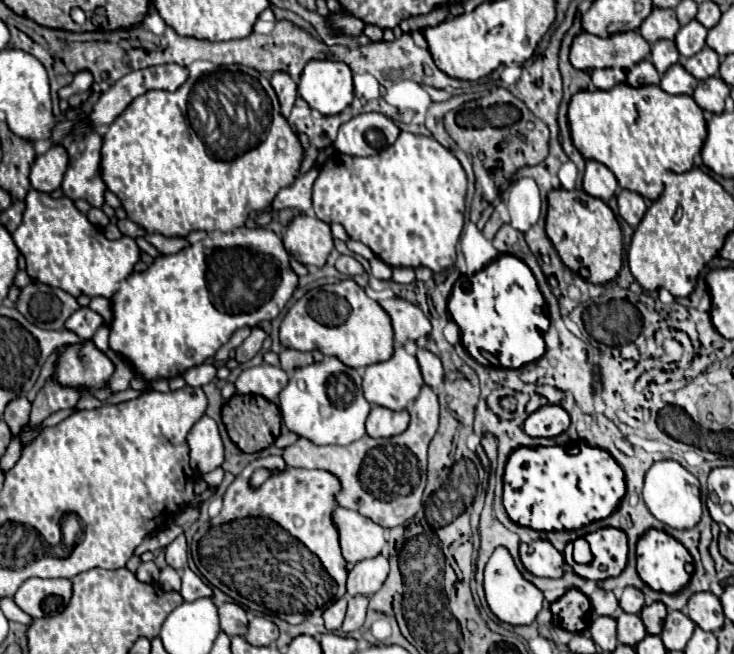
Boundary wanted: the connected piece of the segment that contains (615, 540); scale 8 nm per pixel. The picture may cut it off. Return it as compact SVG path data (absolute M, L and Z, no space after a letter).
M600 528L596 532L590 532L584 536L590 552L592 562L590 564L576 564L572 558L572 546L566 544L564 558L574 568L574 572L588 580L604 580L618 576L626 566L626 554L628 554L628 538L618 528Z

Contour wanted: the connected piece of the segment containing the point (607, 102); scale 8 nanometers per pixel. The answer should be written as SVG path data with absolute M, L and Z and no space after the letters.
M618 84L610 90L578 92L568 108L574 146L584 158L608 166L618 184L648 200L662 194L664 172L688 172L706 138L706 118L692 96L670 96L660 86L632 88Z

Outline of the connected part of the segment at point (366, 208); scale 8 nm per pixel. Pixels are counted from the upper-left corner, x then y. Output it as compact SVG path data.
M402 132L388 150L366 158L336 152L320 170L314 182L312 200L320 220L342 224L352 240L366 244L380 260L394 268L428 266L440 272L456 262L456 244L460 240L466 210L466 172L458 158L432 136Z

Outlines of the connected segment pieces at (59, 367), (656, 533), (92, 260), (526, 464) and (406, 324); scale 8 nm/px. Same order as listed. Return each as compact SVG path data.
M92 340L64 346L54 364L54 380L60 386L82 390L98 390L108 386L108 378L112 374L114 362L98 350Z
M652 528L652 530L644 532L636 544L636 556L638 556L636 558L638 560L638 574L652 590L674 594L680 588L684 588L692 576L692 566L694 566L692 556L676 538L668 536L662 530Z
M38 190L26 194L24 220L12 234L12 240L24 254L26 272L32 280L62 288L74 298L86 294L90 298L102 296L110 300L140 260L140 248L134 238L122 236L118 240L108 240L82 212L76 210L72 200L50 198Z
M582 442L580 454L576 456L568 456L560 446L536 446L536 448L520 446L510 454L503 477L503 506L510 520L514 520L520 526L546 532L576 530L590 522L610 516L618 508L624 492L626 492L626 482L618 462L606 450L592 448L586 442Z
M402 298L382 300L382 308L390 314L394 326L394 340L396 344L406 344L408 340L418 342L420 338L430 336L430 320L422 314L422 310Z

